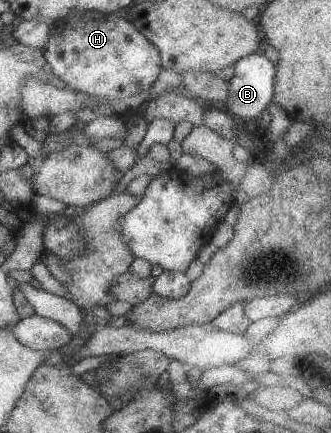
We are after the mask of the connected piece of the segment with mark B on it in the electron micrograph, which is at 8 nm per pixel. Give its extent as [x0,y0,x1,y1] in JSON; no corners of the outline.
[221,54,276,121]

